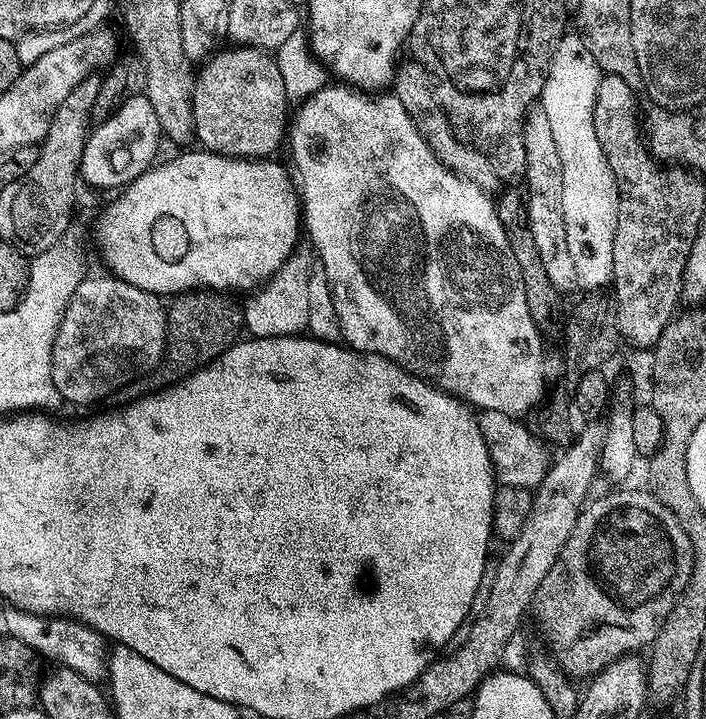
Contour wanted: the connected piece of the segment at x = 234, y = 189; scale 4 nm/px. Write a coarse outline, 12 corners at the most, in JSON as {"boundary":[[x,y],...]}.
{"boundary":[[188,152],[96,224],[109,273],[161,298],[252,288],[295,251],[275,159]]}

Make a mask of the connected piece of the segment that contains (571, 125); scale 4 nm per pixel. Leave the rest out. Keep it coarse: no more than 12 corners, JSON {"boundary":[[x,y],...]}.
{"boundary":[[565,34],[538,101],[562,158],[577,285],[612,279],[620,191],[594,134],[601,75]]}

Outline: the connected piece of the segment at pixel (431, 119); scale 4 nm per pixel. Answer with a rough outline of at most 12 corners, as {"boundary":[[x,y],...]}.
{"boundary":[[408,58],[394,94],[426,146],[464,180],[496,194],[490,158],[454,134],[428,71]]}

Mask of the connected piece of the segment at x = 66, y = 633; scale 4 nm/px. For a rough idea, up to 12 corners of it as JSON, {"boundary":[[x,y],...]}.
{"boundary":[[9,611],[7,632],[100,684],[107,637],[69,617]]}

